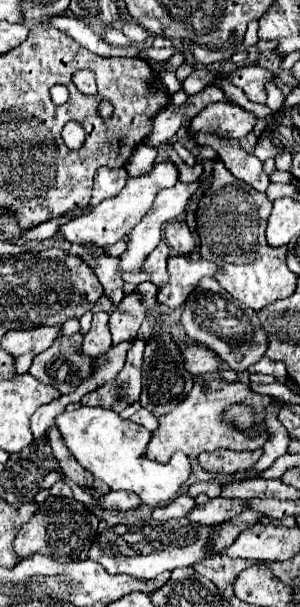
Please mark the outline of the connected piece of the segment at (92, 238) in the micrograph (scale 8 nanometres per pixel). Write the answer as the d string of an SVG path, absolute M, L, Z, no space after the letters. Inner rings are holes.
M162 161L156 163L150 175L144 177L130 177L126 187L112 199L104 199L90 215L82 215L82 217L74 217L72 221L68 221L66 225L58 227L58 233L64 241L68 243L76 243L82 247L94 245L94 247L110 247L116 241L120 241L128 229L132 229L136 223L142 221L142 217L150 211L156 195L164 189L164 187L172 187L178 181L178 167L170 161Z

